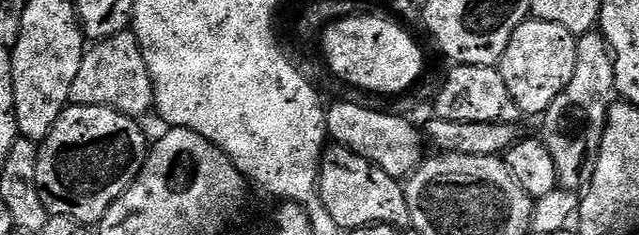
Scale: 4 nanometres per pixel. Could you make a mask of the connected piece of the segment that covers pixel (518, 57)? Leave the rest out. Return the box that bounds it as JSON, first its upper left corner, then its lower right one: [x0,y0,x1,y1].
[499,17,578,116]

